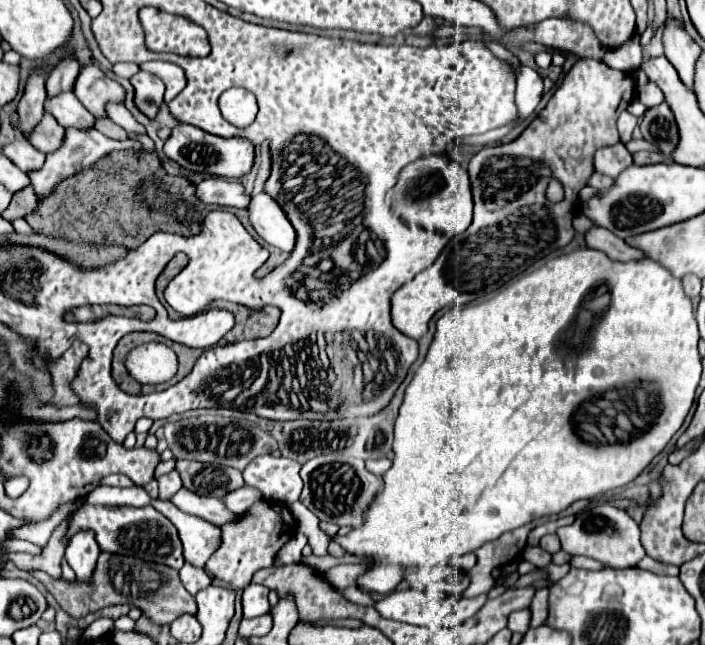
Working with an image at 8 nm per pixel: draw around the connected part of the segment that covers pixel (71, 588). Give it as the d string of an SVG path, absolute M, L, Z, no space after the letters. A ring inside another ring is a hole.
M100 553L90 583L84 583L80 579L66 581L64 577L52 577L38 569L30 573L48 589L48 593L58 601L58 605L72 617L84 617L114 603L136 605L146 617L150 617L158 625L170 625L180 613L196 615L196 601L180 583L178 571L166 565L140 561L136 557L124 557L118 553Z

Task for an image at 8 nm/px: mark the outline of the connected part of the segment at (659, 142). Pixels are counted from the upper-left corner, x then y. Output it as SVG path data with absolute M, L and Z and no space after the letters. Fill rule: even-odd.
M666 103L648 109L642 119L640 129L642 129L644 139L654 143L666 157L670 157L670 153L674 153L674 149L680 141L678 125Z

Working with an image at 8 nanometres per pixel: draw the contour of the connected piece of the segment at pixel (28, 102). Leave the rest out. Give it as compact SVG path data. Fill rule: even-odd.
M34 71L26 83L26 93L18 105L18 113L22 121L18 131L22 133L24 139L28 133L32 133L32 129L36 129L36 125L40 123L40 117L44 115L44 101L46 101L44 81L46 81L44 71Z

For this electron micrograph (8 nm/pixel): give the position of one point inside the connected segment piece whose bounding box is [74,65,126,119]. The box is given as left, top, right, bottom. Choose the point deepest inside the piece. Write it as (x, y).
(93, 88)

